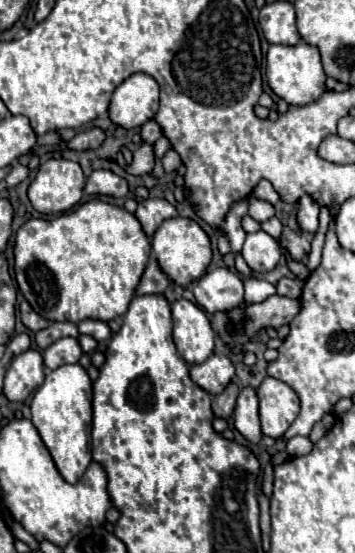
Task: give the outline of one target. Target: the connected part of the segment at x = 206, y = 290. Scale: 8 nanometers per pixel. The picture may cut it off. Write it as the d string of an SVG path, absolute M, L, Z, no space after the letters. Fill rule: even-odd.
M216 268L212 272L206 272L196 282L192 292L198 304L206 310L206 314L230 310L244 302L242 278L228 268Z

